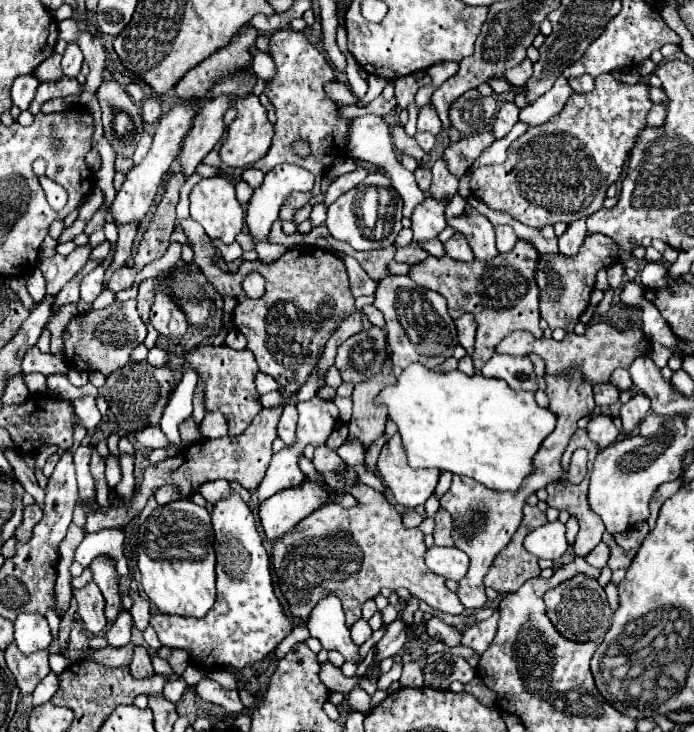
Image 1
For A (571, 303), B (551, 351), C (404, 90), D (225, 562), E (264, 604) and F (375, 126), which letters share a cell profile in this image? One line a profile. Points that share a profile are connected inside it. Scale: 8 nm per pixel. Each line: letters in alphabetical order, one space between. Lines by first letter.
A
B
C
D E
F

